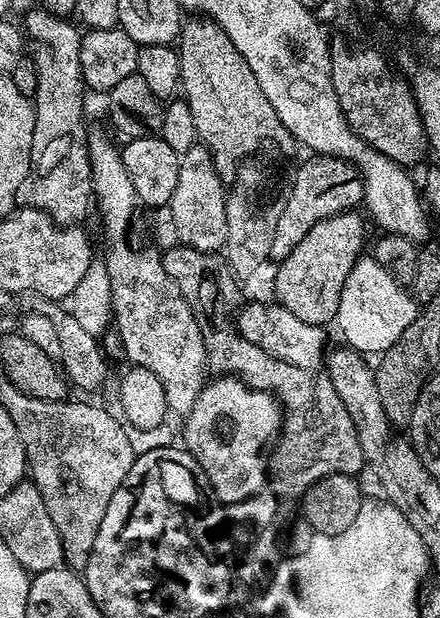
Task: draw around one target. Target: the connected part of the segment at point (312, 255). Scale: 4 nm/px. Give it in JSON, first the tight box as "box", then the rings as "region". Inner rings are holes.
{"box":[275,209,364,325],"region":[[[355,209],[342,211],[339,215],[325,217],[305,233],[297,249],[289,253],[278,264],[275,271],[275,295],[278,304],[289,309],[291,313],[309,325],[327,325],[335,318],[341,289],[349,269],[364,254],[363,219],[364,216]]]}

